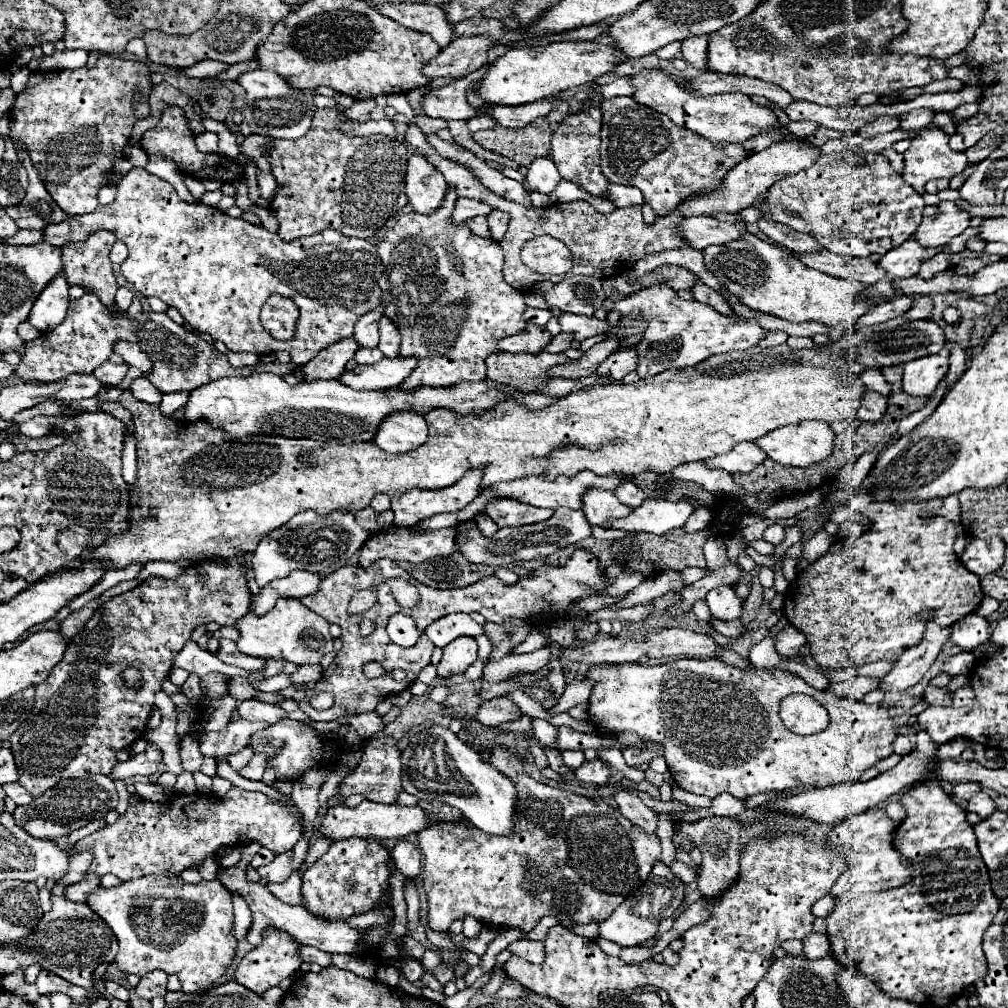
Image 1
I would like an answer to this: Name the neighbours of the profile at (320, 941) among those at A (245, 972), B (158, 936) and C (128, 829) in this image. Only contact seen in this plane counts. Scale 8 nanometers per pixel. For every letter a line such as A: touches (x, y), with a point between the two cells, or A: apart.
A: touches (281, 930)
B: touches (224, 886)
C: touches (252, 841)

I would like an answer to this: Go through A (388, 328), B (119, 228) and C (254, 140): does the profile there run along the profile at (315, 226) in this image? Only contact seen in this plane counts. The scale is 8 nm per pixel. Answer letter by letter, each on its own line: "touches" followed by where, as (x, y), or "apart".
A: apart
B: touches (320, 232)
C: touches (264, 154)

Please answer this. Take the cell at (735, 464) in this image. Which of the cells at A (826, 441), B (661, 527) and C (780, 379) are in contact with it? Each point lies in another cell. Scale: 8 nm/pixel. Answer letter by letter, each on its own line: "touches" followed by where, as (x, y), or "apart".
A: touches (761, 448)
B: apart
C: touches (729, 450)

